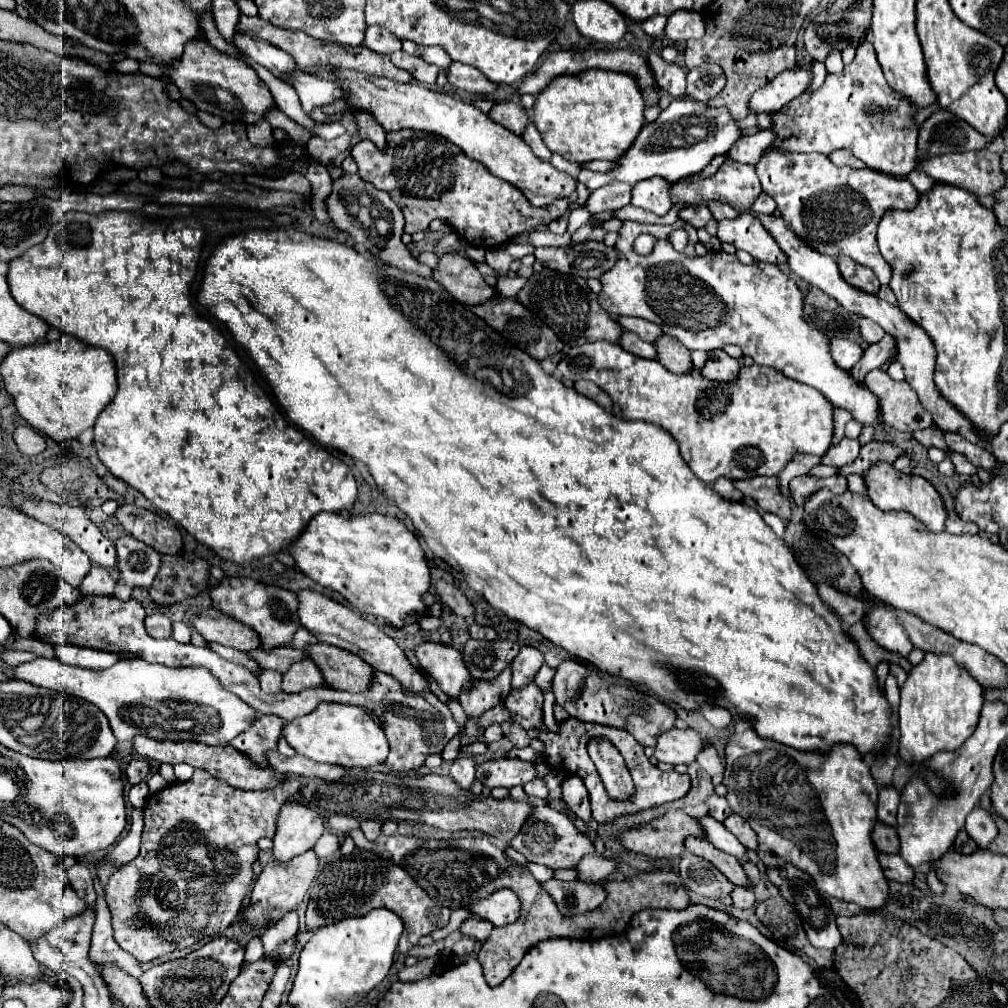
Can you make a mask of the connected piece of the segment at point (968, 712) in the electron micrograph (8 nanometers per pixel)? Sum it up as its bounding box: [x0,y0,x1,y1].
[899,653,983,763]

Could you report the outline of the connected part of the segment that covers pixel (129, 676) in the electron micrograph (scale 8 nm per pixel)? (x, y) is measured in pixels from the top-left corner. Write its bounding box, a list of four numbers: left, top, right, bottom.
[15,657,259,747]

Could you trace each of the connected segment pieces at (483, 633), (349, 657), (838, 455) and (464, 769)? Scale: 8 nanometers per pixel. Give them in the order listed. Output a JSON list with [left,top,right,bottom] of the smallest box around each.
[[469,623,497,639],[307,645,373,691],[821,437,861,467],[451,757,477,789]]

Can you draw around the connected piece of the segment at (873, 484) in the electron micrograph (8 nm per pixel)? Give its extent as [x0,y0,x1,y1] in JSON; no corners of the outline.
[863,461,947,533]

